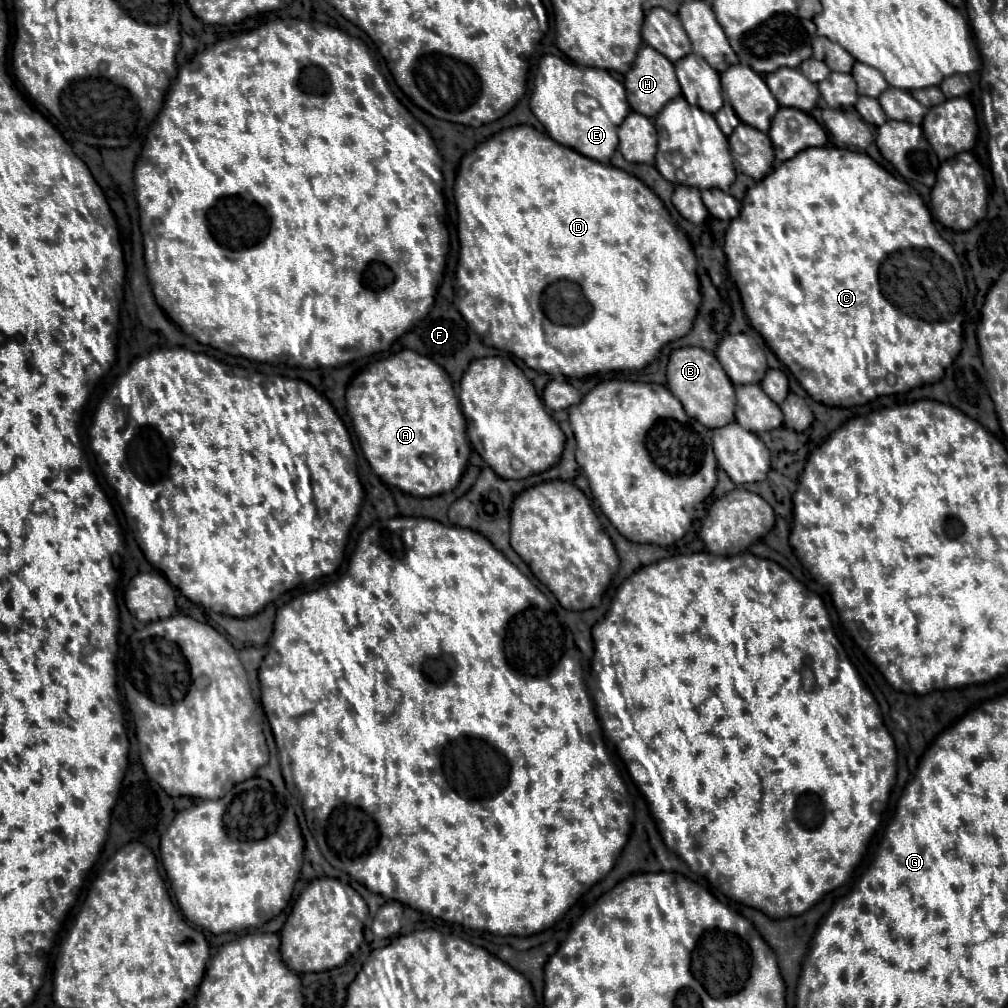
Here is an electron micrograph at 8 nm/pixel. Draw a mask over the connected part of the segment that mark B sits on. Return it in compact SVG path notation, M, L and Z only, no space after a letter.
M679 348L667 364L667 388L677 396L685 412L707 428L721 428L735 420L735 388L721 368L719 360L703 348Z

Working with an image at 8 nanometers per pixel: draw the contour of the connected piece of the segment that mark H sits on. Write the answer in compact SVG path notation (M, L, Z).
M643 46L639 50L633 68L625 74L625 90L627 90L627 100L629 100L631 110L641 112L647 118L655 118L667 102L671 102L673 98L681 94L681 86L677 84L673 64L651 46Z

